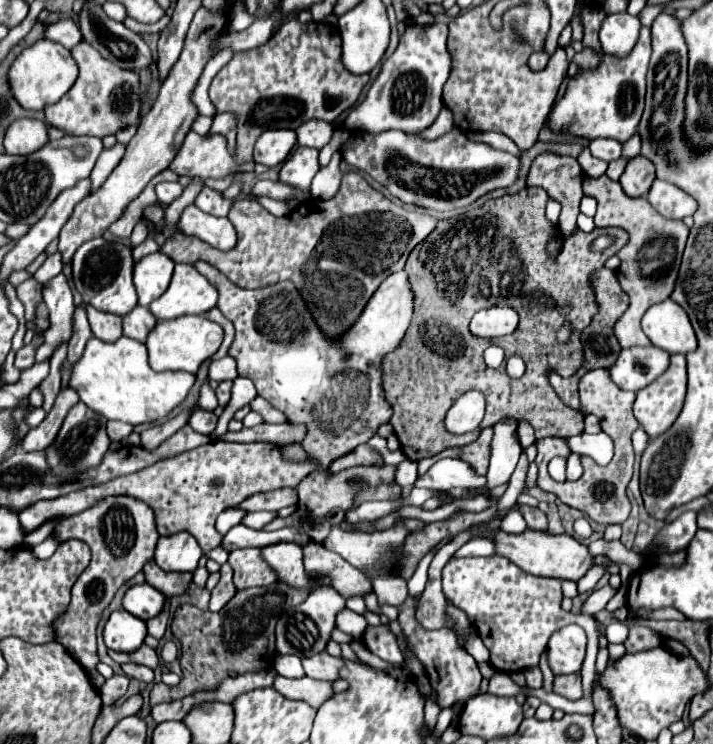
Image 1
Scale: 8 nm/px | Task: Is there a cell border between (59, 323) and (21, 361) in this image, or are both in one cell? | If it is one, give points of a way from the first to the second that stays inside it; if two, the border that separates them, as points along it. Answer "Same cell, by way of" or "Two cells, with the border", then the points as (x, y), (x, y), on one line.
Two cells, with the border (36, 364), (36, 349), (44, 342), (41, 333)

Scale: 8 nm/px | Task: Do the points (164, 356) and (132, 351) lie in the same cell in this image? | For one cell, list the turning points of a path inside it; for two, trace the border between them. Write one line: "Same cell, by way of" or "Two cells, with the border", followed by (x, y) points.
Two cells, with the border (145, 343), (149, 355), (149, 364), (151, 365), (151, 368), (155, 370), (155, 372), (183, 371), (195, 375)

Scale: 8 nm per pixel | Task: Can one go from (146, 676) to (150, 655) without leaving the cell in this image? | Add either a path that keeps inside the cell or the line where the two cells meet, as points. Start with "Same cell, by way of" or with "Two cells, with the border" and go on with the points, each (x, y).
Two cells, with the border (120, 663), (134, 662), (135, 664), (142, 664), (143, 666), (147, 666), (147, 668), (153, 669)

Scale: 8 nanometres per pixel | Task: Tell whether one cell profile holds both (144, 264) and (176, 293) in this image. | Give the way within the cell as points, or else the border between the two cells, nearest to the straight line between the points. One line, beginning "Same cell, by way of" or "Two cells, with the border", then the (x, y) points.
Two cells, with the border (149, 307), (151, 302), (160, 298), (167, 291), (172, 280), (175, 263)

